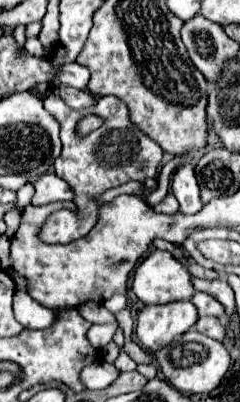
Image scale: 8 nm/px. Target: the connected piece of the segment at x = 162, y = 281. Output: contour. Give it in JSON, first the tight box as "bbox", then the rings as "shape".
{"bbox":[133,250,195,304],"shape":[[[153,250],[133,274],[133,292],[145,304],[189,300],[195,294],[189,270],[169,252]]]}

